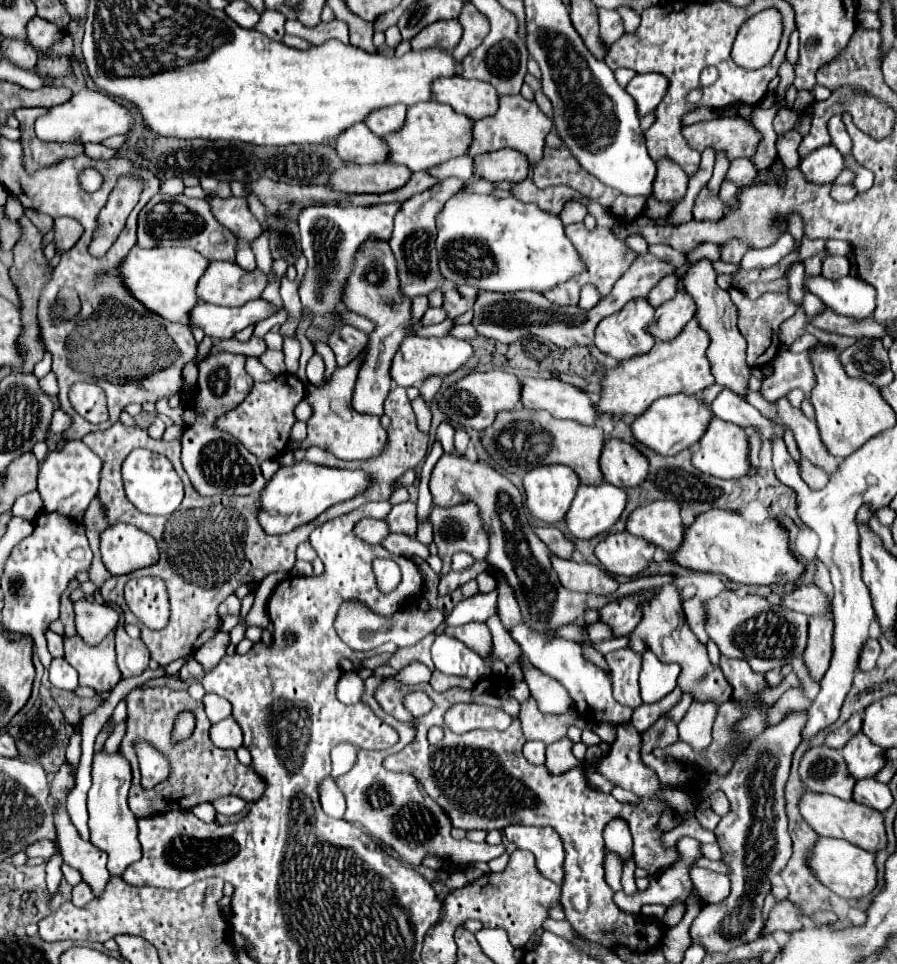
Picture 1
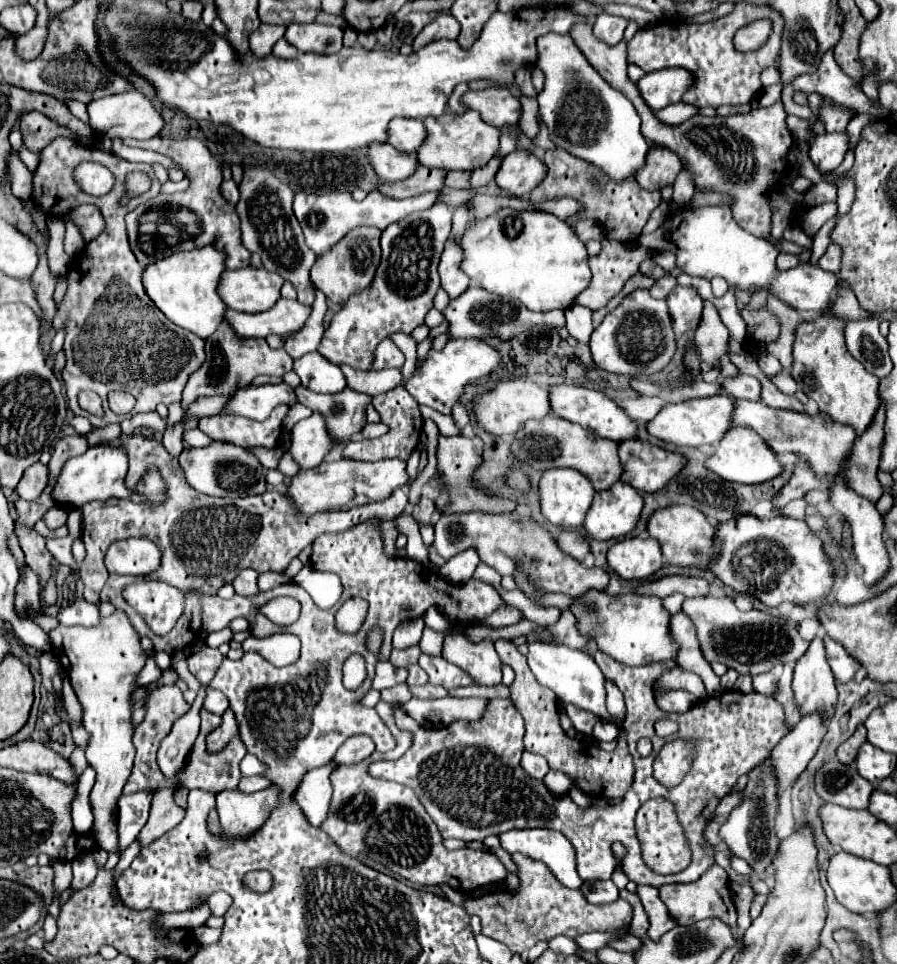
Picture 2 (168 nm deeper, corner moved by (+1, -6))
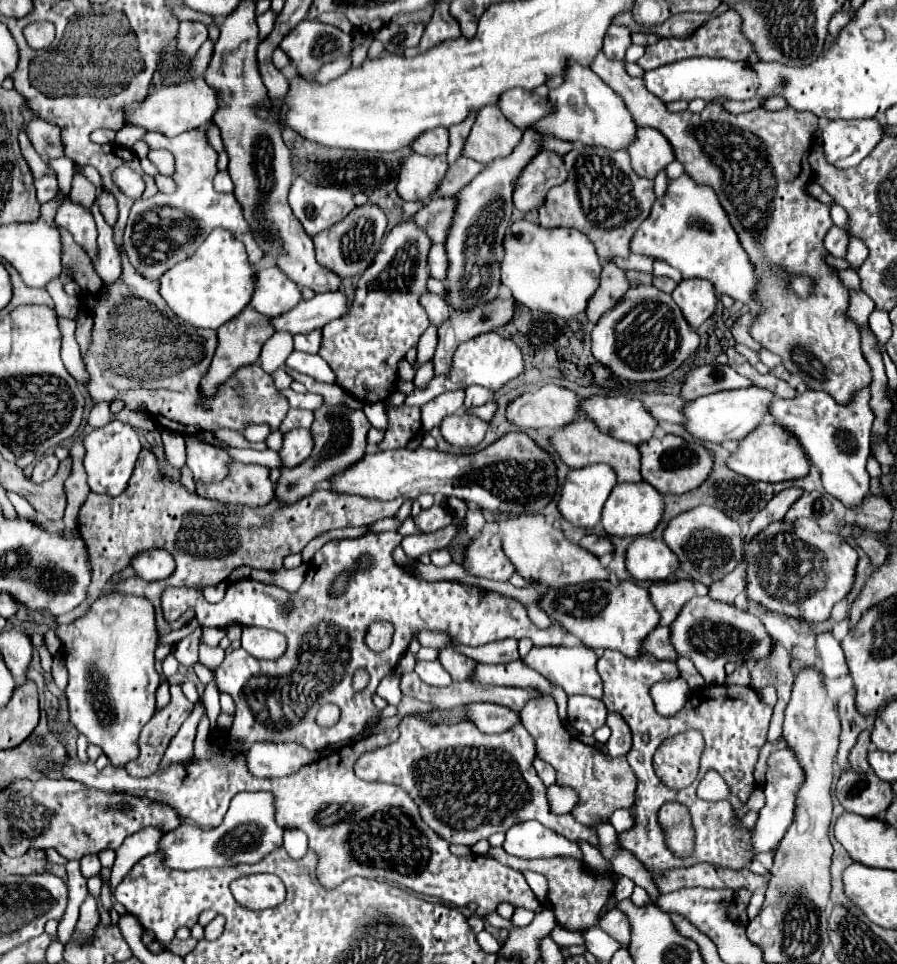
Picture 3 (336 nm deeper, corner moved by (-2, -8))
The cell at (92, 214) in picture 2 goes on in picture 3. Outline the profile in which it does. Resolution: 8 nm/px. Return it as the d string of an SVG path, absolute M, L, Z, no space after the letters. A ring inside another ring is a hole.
M100 193L98 199L96 199L104 219L108 225L114 225L116 219L118 219L118 207L116 207L116 199L110 195L110 193Z

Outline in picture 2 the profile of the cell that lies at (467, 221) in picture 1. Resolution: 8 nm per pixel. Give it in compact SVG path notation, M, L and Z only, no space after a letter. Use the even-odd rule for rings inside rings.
M503 209L495 213L495 217L479 219L465 235L463 235L463 251L465 259L461 269L475 281L481 283L483 289L491 293L499 293L501 297L511 297L527 305L531 311L565 311L575 303L575 297L589 287L591 269L589 269L589 253L585 243L577 237L577 233L555 215L545 211L515 211Z

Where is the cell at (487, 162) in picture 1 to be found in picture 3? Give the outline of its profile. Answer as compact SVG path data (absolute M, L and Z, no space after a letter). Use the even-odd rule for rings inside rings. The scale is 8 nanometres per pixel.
M544 151L534 155L530 163L522 169L518 179L514 181L514 205L518 211L526 213L536 209L550 187L564 183L566 169L560 155Z

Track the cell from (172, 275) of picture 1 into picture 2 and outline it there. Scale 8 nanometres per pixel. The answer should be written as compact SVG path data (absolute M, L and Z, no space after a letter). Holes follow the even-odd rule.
M215 245L173 253L171 257L145 267L145 273L143 273L145 291L151 297L151 301L165 313L167 319L207 339L223 321L227 311L227 305L217 293L221 273L225 271L225 259L227 259L227 253L223 253Z

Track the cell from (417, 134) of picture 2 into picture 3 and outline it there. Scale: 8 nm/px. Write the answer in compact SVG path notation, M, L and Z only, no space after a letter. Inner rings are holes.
M436 127L434 131L426 131L426 135L418 135L410 149L418 155L442 155L448 149L448 131L444 127Z

